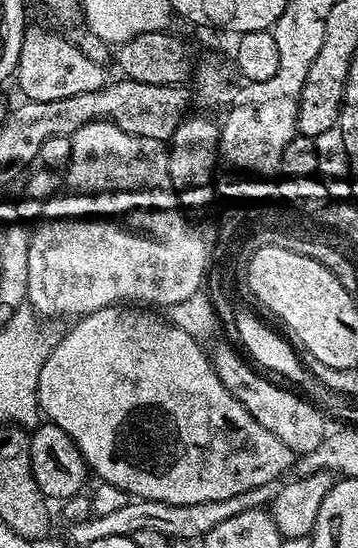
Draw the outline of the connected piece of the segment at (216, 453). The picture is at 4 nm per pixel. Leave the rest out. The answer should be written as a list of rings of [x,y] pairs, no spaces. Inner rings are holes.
[[[125,304],[109,305],[100,311],[92,311],[87,317],[77,318],[77,320],[71,324],[74,326],[72,326],[62,338],[59,336],[57,340],[55,340],[54,350],[50,352],[48,359],[44,359],[44,368],[40,370],[40,383],[38,384],[38,408],[41,416],[45,418],[49,424],[60,427],[60,431],[64,431],[64,435],[68,435],[74,440],[76,447],[80,451],[80,455],[86,461],[87,470],[89,470],[93,476],[95,473],[95,478],[97,478],[98,481],[112,483],[112,487],[123,489],[131,498],[178,505],[212,503],[216,500],[229,499],[234,495],[240,494],[240,492],[251,491],[253,488],[260,487],[261,484],[268,483],[269,481],[277,481],[282,477],[281,473],[289,474],[294,468],[296,455],[280,439],[276,439],[276,435],[272,435],[272,431],[268,431],[268,427],[260,427],[260,423],[256,423],[256,419],[252,419],[252,415],[249,411],[231,395],[228,391],[228,387],[224,387],[224,383],[220,383],[220,379],[216,375],[213,362],[208,356],[207,350],[205,353],[205,351],[202,350],[205,348],[191,335],[188,335],[187,331],[182,331],[180,327],[171,325],[168,320],[163,319],[161,316],[158,318],[156,314],[150,312],[154,311],[147,311],[142,307],[127,307]]]

